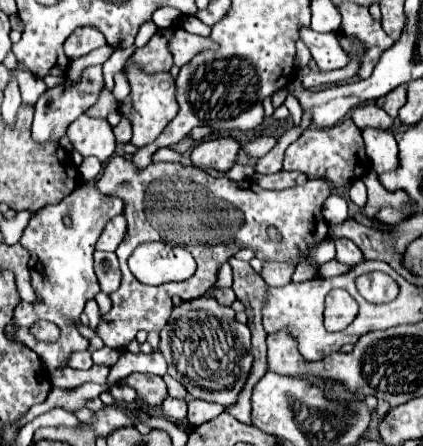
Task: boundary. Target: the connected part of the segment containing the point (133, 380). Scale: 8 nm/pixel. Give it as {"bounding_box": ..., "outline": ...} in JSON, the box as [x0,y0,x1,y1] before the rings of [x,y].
{"bounding_box":[121,374,167,406],"outline":[[[129,374],[121,380],[123,384],[135,388],[137,398],[147,406],[161,406],[161,402],[167,398],[167,386],[163,378],[153,374]]]}

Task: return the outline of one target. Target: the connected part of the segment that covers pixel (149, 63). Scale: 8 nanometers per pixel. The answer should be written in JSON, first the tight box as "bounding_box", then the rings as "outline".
{"bounding_box":[127,26,177,74],"outline":[[[177,26],[171,28],[159,28],[155,32],[155,36],[143,46],[137,48],[127,64],[137,64],[145,74],[157,74],[157,72],[169,72],[173,66],[173,54],[169,50],[169,40],[173,36],[173,32],[177,30]]]}

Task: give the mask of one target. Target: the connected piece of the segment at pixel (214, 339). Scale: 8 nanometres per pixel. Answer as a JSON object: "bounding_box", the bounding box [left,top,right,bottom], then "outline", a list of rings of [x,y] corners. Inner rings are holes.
{"bounding_box":[159,296,253,406],"outline":[[[209,296],[183,302],[179,308],[173,310],[169,324],[161,330],[159,348],[169,364],[167,370],[169,376],[179,380],[193,398],[217,402],[223,406],[235,402],[253,364],[253,356],[249,352],[251,348],[249,328],[235,320],[235,312],[231,308],[215,304],[215,300]],[[221,332],[225,332],[225,342],[221,340]]]}

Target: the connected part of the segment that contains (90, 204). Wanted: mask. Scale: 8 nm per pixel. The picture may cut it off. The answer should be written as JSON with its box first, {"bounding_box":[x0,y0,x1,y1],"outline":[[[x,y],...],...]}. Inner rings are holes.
{"bounding_box":[13,184,123,370],"outline":[[[85,184],[77,188],[73,194],[63,198],[59,204],[49,204],[33,214],[23,236],[19,240],[25,250],[29,250],[29,272],[31,272],[31,286],[37,294],[35,304],[19,302],[17,310],[13,312],[13,342],[25,344],[37,352],[41,364],[47,370],[65,368],[73,352],[89,350],[89,340],[79,332],[79,316],[85,308],[85,302],[99,294],[99,282],[93,272],[93,250],[95,242],[103,230],[103,226],[117,214],[121,214],[123,202],[119,198],[105,196],[97,192],[93,184]],[[63,218],[71,218],[71,226],[63,224]],[[37,318],[49,318],[61,328],[61,338],[55,344],[37,342],[27,328]]]}

